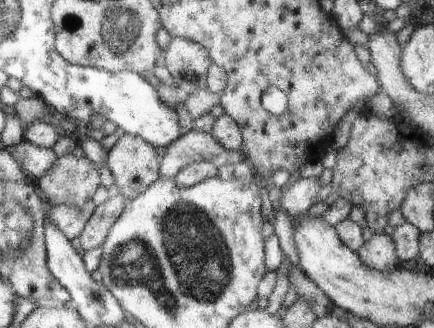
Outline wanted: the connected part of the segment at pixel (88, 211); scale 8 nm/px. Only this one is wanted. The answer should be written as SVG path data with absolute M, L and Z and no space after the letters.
M93 199L86 206L82 206L82 208L74 206L74 204L53 205L49 209L49 214L50 218L54 220L54 224L60 226L68 234L70 240L76 240L86 230L97 208L98 204Z

